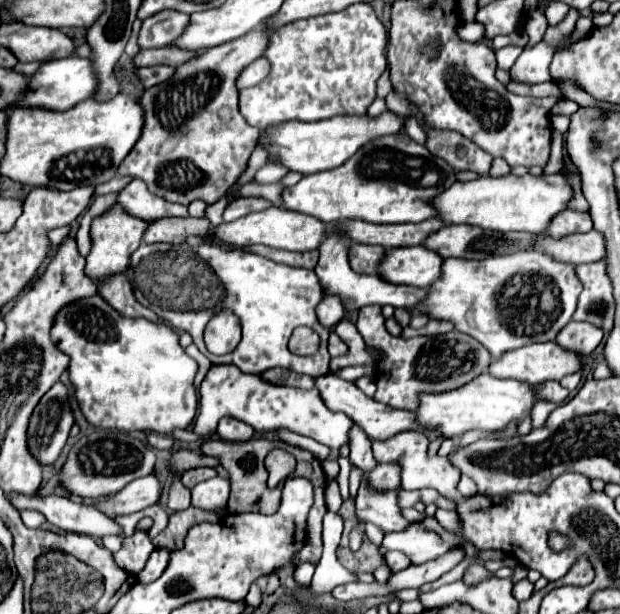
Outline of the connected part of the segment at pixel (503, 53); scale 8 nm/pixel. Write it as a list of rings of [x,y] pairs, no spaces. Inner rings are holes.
[[[503,46],[503,48],[499,48],[499,50],[495,52],[495,54],[497,54],[497,66],[509,70],[520,55],[520,50],[521,48],[517,46]]]

